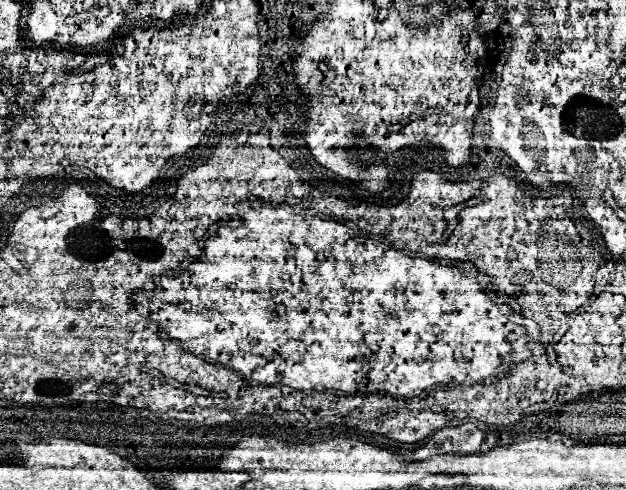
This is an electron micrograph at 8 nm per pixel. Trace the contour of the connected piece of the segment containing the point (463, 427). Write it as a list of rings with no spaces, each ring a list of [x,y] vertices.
[[[464,422],[458,426],[448,426],[438,430],[424,446],[416,448],[408,456],[409,460],[420,461],[432,458],[434,454],[452,454],[452,452],[478,452],[482,442],[486,440],[486,432],[478,428],[474,422]]]

